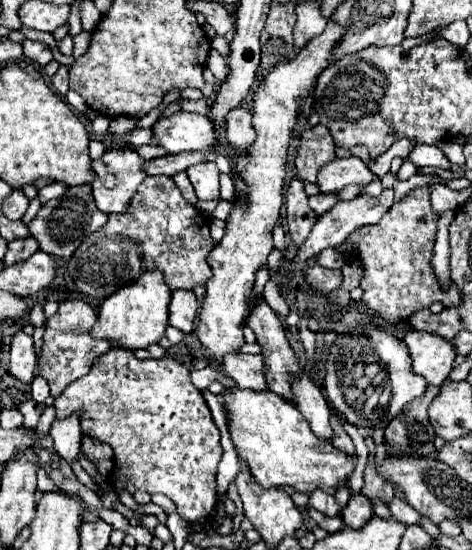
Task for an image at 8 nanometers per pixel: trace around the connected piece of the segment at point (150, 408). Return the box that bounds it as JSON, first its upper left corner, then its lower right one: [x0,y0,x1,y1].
[55,348,221,522]

